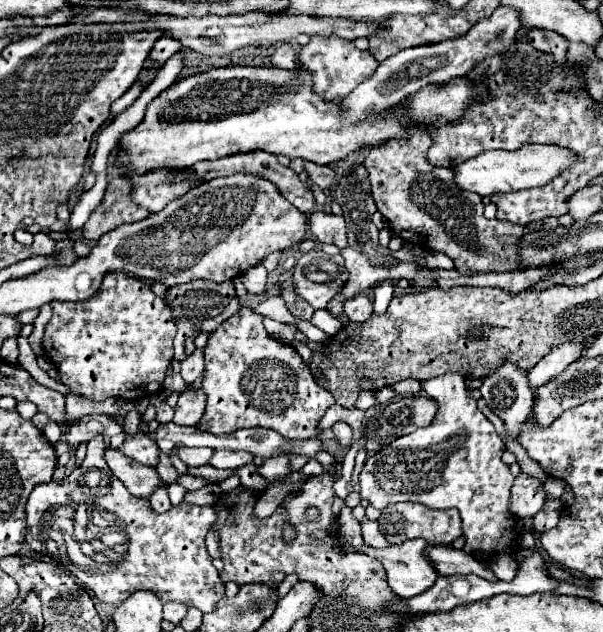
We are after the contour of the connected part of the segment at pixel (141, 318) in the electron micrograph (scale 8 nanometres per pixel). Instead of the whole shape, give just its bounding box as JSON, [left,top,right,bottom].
[43,274,177,400]

